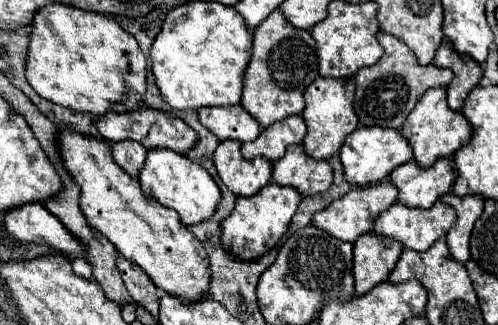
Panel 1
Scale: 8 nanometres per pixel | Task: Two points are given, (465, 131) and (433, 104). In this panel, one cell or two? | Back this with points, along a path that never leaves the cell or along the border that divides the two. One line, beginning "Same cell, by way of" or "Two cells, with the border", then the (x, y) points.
Same cell, by way of (446, 134), (434, 117)

